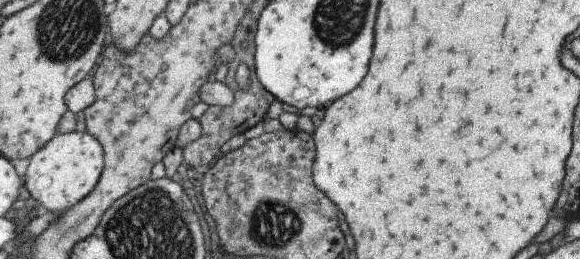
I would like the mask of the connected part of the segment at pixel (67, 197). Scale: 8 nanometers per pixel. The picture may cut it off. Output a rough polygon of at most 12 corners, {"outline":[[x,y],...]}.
{"outline":[[51,138],[30,157],[24,189],[63,213],[95,188],[99,142]]}

